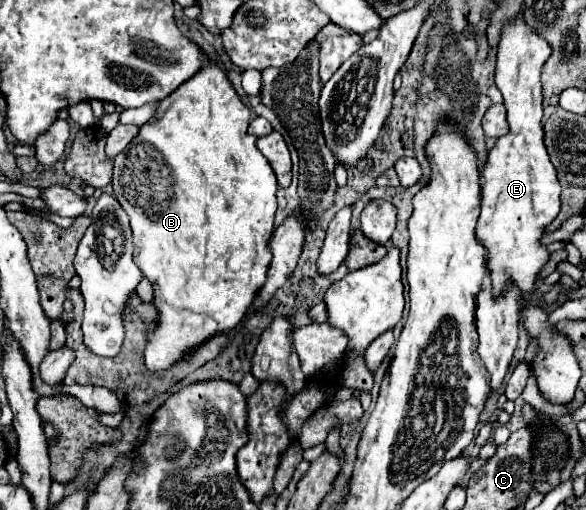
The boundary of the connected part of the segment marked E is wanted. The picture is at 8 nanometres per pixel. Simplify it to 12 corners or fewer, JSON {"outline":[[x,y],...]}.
{"outline":[[507,23],[495,83],[509,133],[487,155],[477,239],[493,293],[533,289],[559,213],[543,143],[549,43]]}

